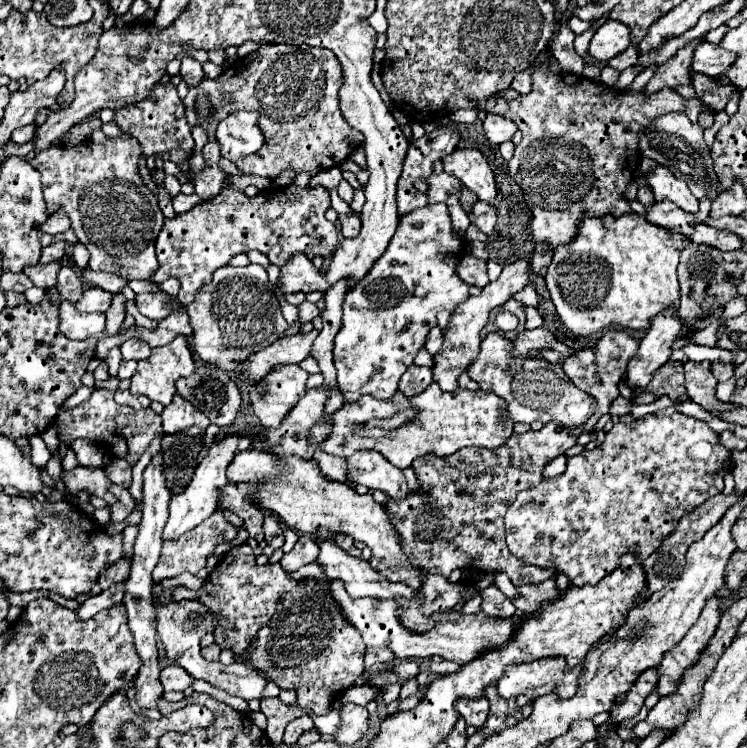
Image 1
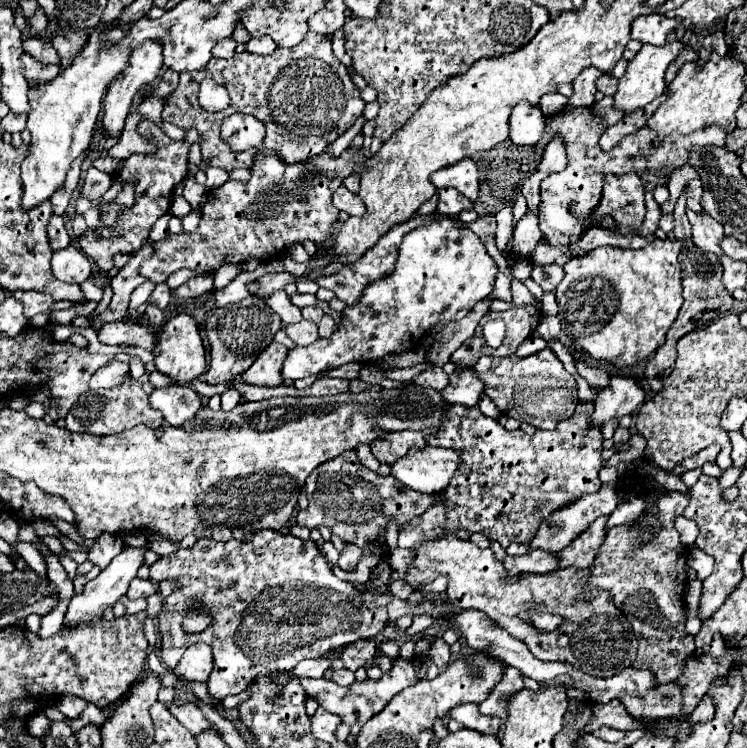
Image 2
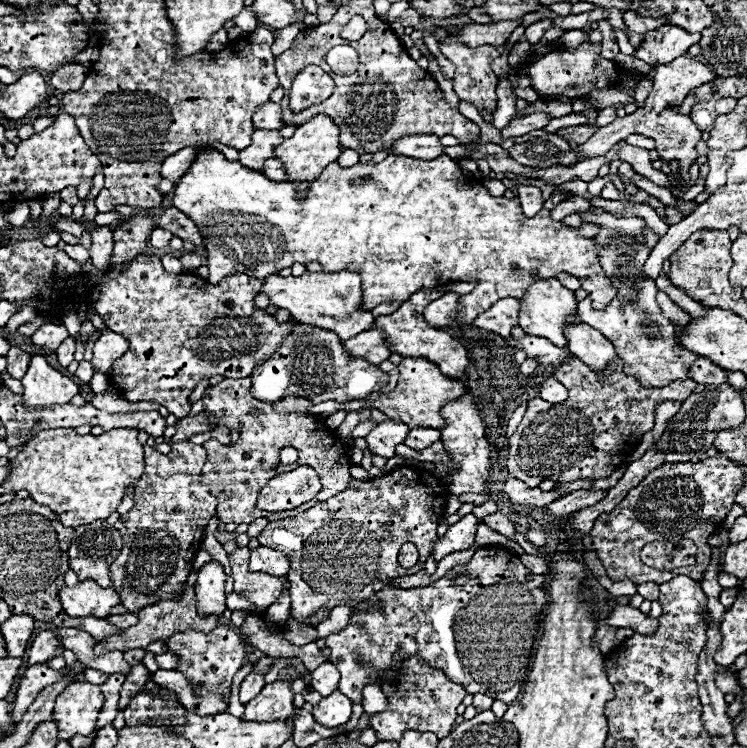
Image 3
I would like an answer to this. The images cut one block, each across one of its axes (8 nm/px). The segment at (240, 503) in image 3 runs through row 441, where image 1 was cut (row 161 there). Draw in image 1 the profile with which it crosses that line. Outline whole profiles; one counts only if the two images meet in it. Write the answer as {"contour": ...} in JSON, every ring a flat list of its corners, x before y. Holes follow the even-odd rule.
{"contour":[[276,44,264,46,244,58,238,58,236,62,232,62,232,68,224,68,218,78,204,78,196,88,190,88,188,96,183,100,186,120,190,126,200,124,208,134,208,142,202,150,206,156,206,168,194,182,196,196,200,200,210,200,222,188,226,172,218,168,220,146,214,136,216,124,220,118,226,118,228,114,238,110,258,112,258,126,266,138,264,146,258,152,238,162,242,174,276,178,286,168,318,174,322,170,340,166,364,142,364,136,360,136,360,132,356,132,344,120,344,116,340,116,340,84,340,62,336,60,336,54,332,54,332,50],[202,92,210,96,210,102,216,108,216,114,208,120,202,120,194,114,194,100],[226,94,230,94,232,100,224,100]]}

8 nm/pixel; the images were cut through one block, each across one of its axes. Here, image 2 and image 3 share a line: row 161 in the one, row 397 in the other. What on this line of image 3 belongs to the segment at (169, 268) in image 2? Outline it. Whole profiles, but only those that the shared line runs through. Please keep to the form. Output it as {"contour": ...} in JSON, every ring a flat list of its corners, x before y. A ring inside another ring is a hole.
{"contour":[[298,324,298,328,292,330,292,336,288,336,280,350,274,352,264,364,254,368,252,372,252,396,262,402,278,402,284,396,306,396,314,404,320,404,324,400,338,400,338,402,350,402,350,400,364,400,372,392,378,392,388,384,390,376,382,372,378,366,368,364,366,360,350,360,350,356,344,352,340,338,334,332]]}

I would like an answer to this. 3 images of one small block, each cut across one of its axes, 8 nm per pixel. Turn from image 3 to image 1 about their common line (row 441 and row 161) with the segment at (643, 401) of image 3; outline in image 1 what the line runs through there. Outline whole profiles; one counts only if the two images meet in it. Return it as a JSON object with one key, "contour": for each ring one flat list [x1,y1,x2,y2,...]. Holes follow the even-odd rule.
{"contour":[[536,64,536,70,532,74,532,92,510,100,510,108,504,114,506,118,514,120,522,130,522,142,516,146,514,156,508,162,508,172,522,188,528,208,532,212,530,230,534,246,546,244,550,246,550,250,554,250,560,244,570,244,586,218,618,218,624,214,632,214,630,202,624,198,624,190,628,188,630,180,634,180,642,158,638,150,638,132,642,132,656,116,684,112,684,108,686,98,678,94,676,88,664,88,662,92,656,92,652,96,644,96,644,92,622,94,620,90,608,88,606,84,594,82,586,76,574,76,564,72,550,74,546,72,544,64]]}

